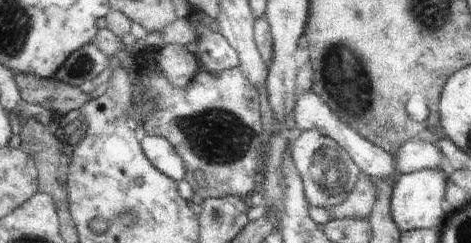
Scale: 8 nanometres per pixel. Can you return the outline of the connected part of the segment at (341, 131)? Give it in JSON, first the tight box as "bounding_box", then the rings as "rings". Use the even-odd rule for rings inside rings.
{"bounding_box":[293,91,400,179],"rings":[[[306,91],[301,95],[297,95],[296,104],[293,110],[294,120],[296,121],[296,132],[307,131],[310,129],[319,130],[322,134],[332,138],[337,142],[348,154],[350,163],[354,163],[365,175],[374,175],[383,179],[394,179],[400,175],[398,172],[396,158],[384,149],[373,145],[370,141],[362,138],[349,124],[341,121],[321,100],[314,91]]]}

